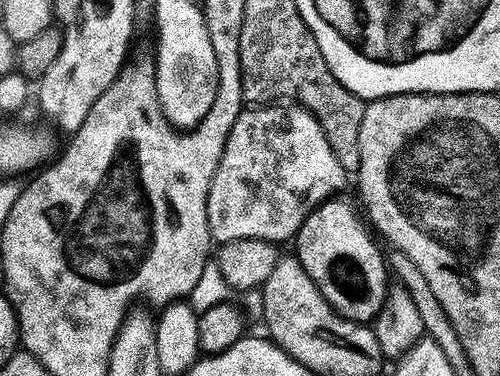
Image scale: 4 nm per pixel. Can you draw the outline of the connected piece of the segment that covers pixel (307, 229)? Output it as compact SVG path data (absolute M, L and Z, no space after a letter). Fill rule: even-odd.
M344 199L323 201L298 226L294 234L294 255L302 263L306 275L314 279L318 291L322 291L330 307L334 307L351 321L371 323L382 311L390 292L390 269L386 264L386 257L380 254L380 249L376 246L377 238L362 220L357 206L340 200Z

